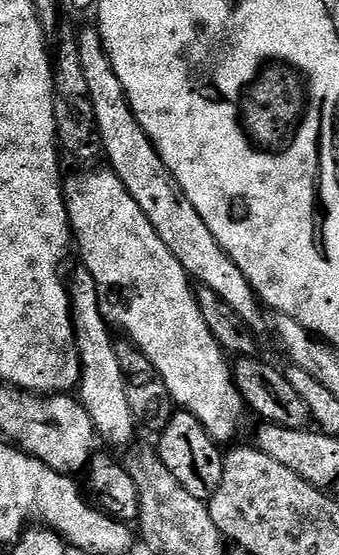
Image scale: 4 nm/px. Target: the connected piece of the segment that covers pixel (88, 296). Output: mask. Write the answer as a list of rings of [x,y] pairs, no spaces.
[[[79,268],[75,275],[70,275],[69,293],[71,295],[71,319],[75,325],[75,343],[79,353],[79,384],[77,387],[77,397],[80,404],[89,412],[89,420],[93,420],[95,433],[100,439],[103,438],[111,446],[127,446],[135,438],[137,423],[133,412],[129,408],[129,396],[125,396],[125,376],[121,372],[121,360],[117,360],[115,351],[116,339],[111,339],[113,335],[112,327],[108,326],[105,316],[101,316],[99,307],[99,293],[95,291],[95,281],[89,271]]]

